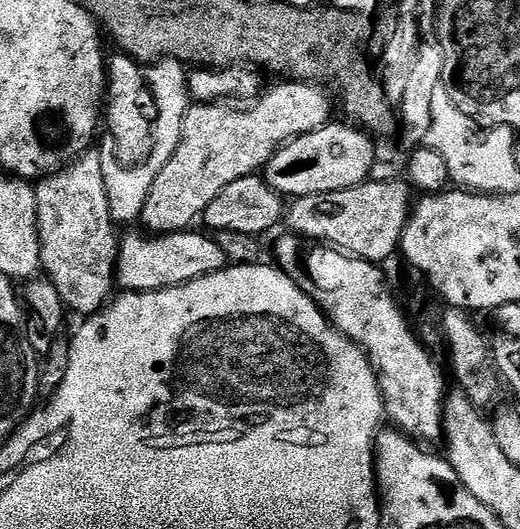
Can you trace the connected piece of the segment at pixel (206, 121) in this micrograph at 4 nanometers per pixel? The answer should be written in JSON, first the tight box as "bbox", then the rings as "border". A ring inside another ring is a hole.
{"bbox":[139,80,333,235],"border":[[[296,80],[278,82],[281,82],[278,86],[270,90],[268,87],[248,104],[218,100],[197,102],[186,109],[179,144],[171,160],[167,160],[155,176],[143,204],[139,222],[146,226],[146,231],[154,235],[188,231],[192,227],[189,225],[204,215],[207,204],[211,204],[227,184],[264,171],[278,147],[331,122],[333,102],[324,85]]]}

